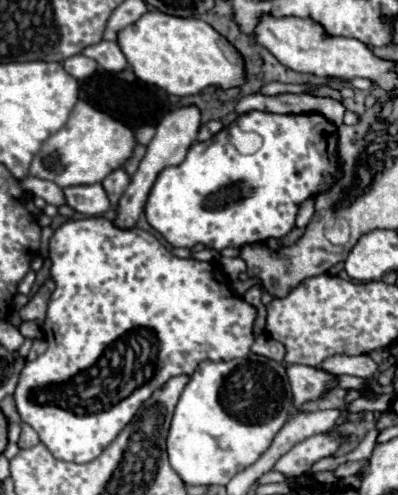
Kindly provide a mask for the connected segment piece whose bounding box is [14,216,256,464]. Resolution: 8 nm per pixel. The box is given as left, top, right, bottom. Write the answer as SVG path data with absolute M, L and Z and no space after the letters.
M106 216L66 220L50 240L48 258L52 262L50 278L56 284L44 320L48 350L22 368L14 402L22 422L38 432L40 440L58 460L92 462L134 418L156 386L164 386L180 374L192 376L204 360L228 362L242 358L254 344L256 308L230 290L222 268L194 258L176 258L150 232L136 226L120 228Z

